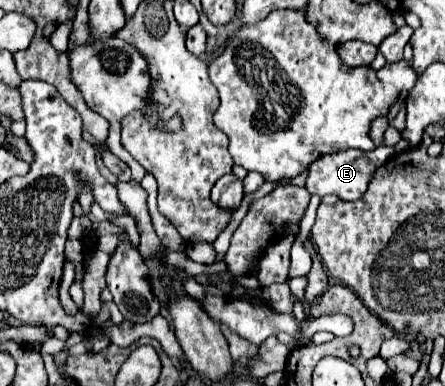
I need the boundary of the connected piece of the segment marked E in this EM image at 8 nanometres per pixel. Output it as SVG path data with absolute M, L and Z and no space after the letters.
M377 146L375 150L369 150L369 152L343 150L343 152L321 156L311 164L305 186L311 194L319 194L319 196L337 194L341 200L357 200L365 194L369 186L369 178L373 176L373 170L377 170L377 166L383 166L389 158L393 158L393 154L395 154L395 146Z

